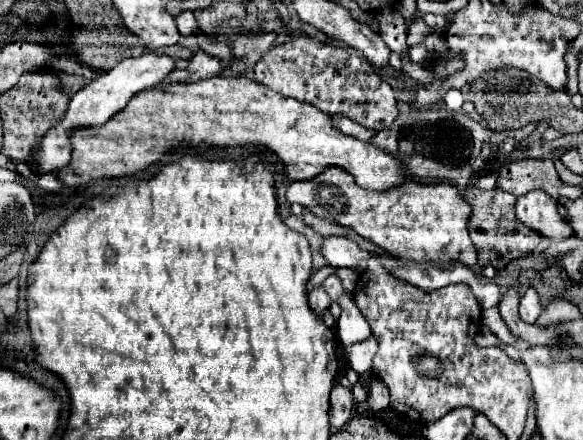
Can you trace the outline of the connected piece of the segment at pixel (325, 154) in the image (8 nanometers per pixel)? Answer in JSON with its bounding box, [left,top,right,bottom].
[60,77,404,191]

